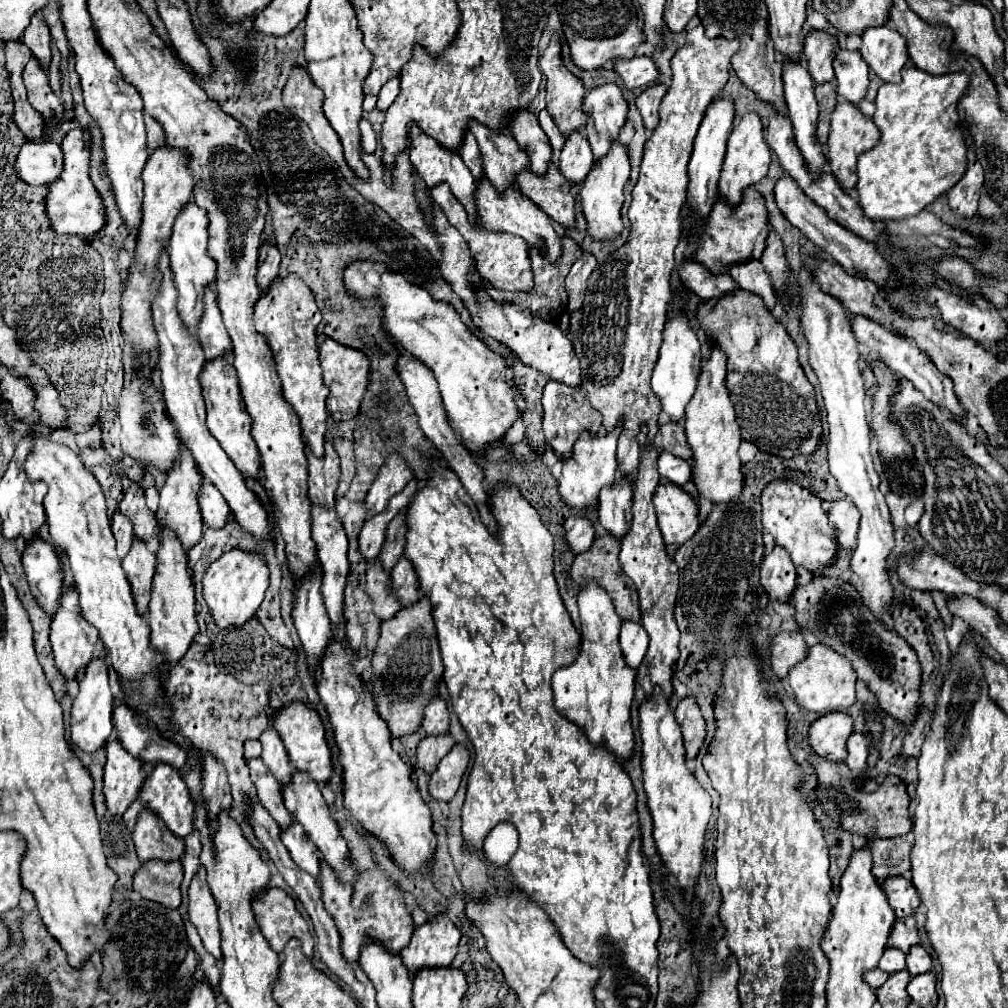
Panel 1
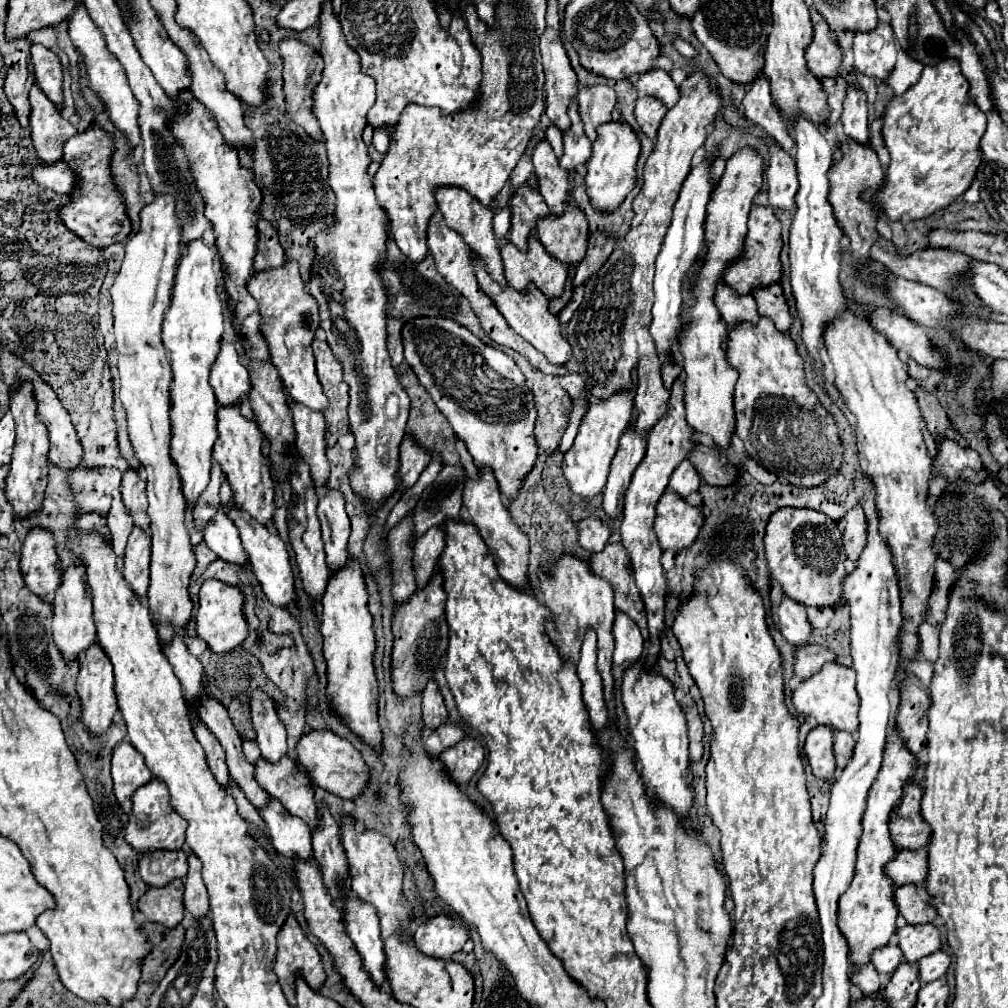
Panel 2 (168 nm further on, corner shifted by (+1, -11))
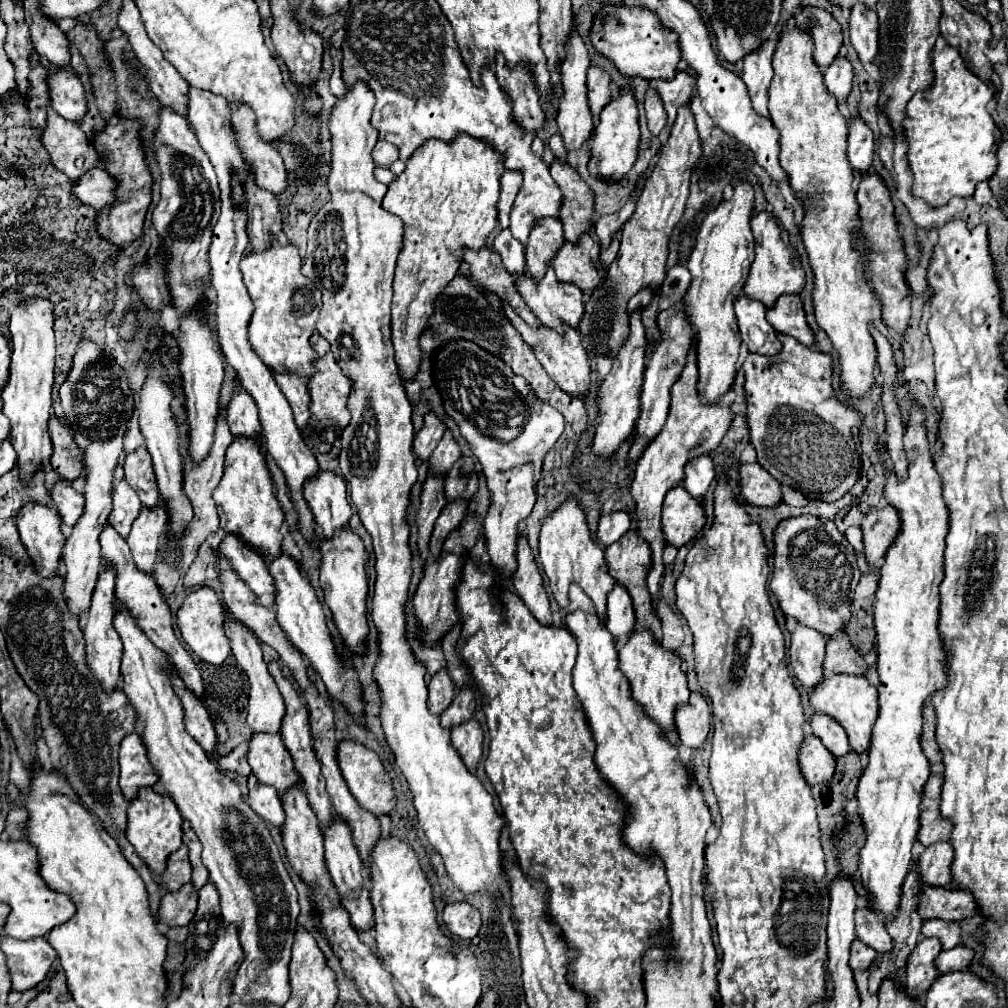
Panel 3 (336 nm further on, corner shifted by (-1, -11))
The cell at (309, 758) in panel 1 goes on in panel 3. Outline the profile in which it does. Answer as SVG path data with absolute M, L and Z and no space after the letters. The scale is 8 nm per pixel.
M340 742L338 746L338 764L340 764L340 770L342 770L342 776L352 792L352 796L358 800L358 804L362 808L366 808L368 812L376 814L376 816L386 816L394 810L396 806L396 794L394 794L394 788L392 788L392 780L384 768L384 764L380 762L380 756L358 744L358 742Z

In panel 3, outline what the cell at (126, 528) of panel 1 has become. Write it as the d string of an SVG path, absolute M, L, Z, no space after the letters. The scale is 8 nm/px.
M120 480L118 486L114 488L114 506L112 506L112 512L108 516L108 524L120 534L120 536L128 536L130 532L130 526L132 522L136 520L140 508L142 508L142 502L138 500L138 494L130 488L130 484L126 480Z

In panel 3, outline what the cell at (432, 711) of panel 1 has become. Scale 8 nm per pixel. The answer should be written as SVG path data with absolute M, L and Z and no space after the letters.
M442 668L440 672L436 672L436 674L432 676L428 688L430 688L430 696L428 696L430 712L432 712L432 714L442 714L442 712L450 706L454 694L456 694L456 686L454 686L454 682L450 680L448 670Z

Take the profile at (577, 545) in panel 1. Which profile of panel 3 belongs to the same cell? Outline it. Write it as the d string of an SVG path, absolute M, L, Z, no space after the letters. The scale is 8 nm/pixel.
M612 512L604 514L600 524L598 524L598 538L604 546L620 540L620 536L630 528L630 514L628 512Z

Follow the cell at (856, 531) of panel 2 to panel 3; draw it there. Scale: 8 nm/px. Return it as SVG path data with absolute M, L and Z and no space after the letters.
M884 508L884 510L872 510L868 516L864 516L862 532L864 532L864 552L868 562L876 562L886 554L886 548L894 542L894 536L898 536L900 520L896 508Z

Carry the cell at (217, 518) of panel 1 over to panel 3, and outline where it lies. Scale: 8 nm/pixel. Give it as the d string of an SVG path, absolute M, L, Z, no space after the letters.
M226 534L220 544L220 552L232 562L234 570L252 588L256 596L262 594L276 596L276 584L274 578L270 576L268 566L258 556L258 552L252 552L246 544L242 544L242 540L238 540L238 536Z

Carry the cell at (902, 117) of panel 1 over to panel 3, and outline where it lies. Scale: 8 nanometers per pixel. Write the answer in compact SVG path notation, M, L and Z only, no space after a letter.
M952 46L936 50L932 60L934 84L930 90L914 94L906 106L902 126L908 138L908 164L914 174L912 194L930 206L946 206L954 196L970 198L978 182L994 176L1002 132L988 112L988 102L996 96L994 82L982 82L972 74Z

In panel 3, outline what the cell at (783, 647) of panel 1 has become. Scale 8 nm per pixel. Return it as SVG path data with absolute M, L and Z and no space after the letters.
M838 636L828 640L824 658L824 676L832 674L866 674L868 664L860 650L848 640L848 636Z

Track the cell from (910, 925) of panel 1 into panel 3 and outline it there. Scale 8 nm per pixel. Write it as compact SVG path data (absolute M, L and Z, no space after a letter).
M926 920L922 926L922 936L938 938L942 942L942 948L948 950L960 944L960 924L946 920Z

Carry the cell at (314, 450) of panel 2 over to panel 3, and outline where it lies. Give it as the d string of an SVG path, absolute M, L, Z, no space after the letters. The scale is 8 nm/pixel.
M274 372L274 380L280 386L286 400L290 402L298 428L304 428L304 424L310 418L310 396L308 396L306 380L286 372Z

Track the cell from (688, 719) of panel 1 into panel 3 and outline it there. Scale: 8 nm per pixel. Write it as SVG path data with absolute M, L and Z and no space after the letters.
M692 692L690 700L678 706L676 728L684 746L696 750L704 744L710 730L710 706L700 692Z

